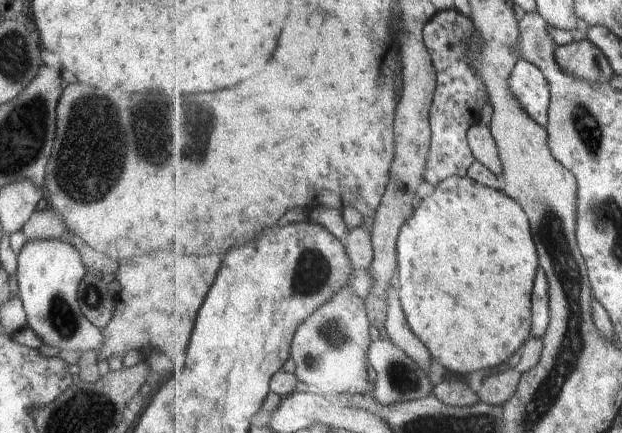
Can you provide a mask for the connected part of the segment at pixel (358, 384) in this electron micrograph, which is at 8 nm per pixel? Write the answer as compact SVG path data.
M348 285L344 290L341 291L340 294L336 294L329 302L326 302L324 305L322 305L322 307L317 309L312 315L309 315L309 317L297 327L297 333L293 337L291 357L296 365L295 374L297 375L298 379L307 385L308 392L324 395L334 400L336 397L339 397L342 394L372 394L374 389L374 382L372 383L368 380L368 363L366 363L366 359L369 359L369 349L371 343L375 339L375 333L370 325L370 321L368 321L368 313L366 313L366 309L364 309L364 302L362 301L363 298L352 295L349 289L351 288Z

